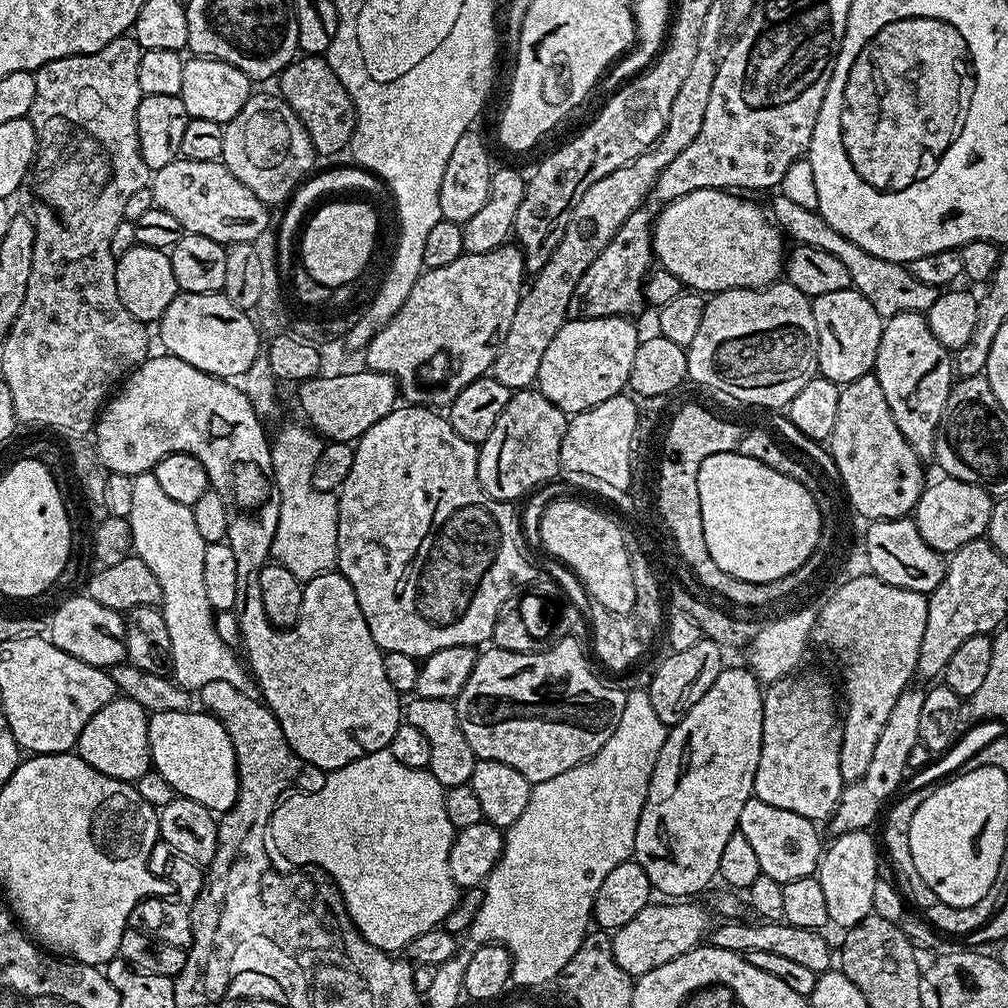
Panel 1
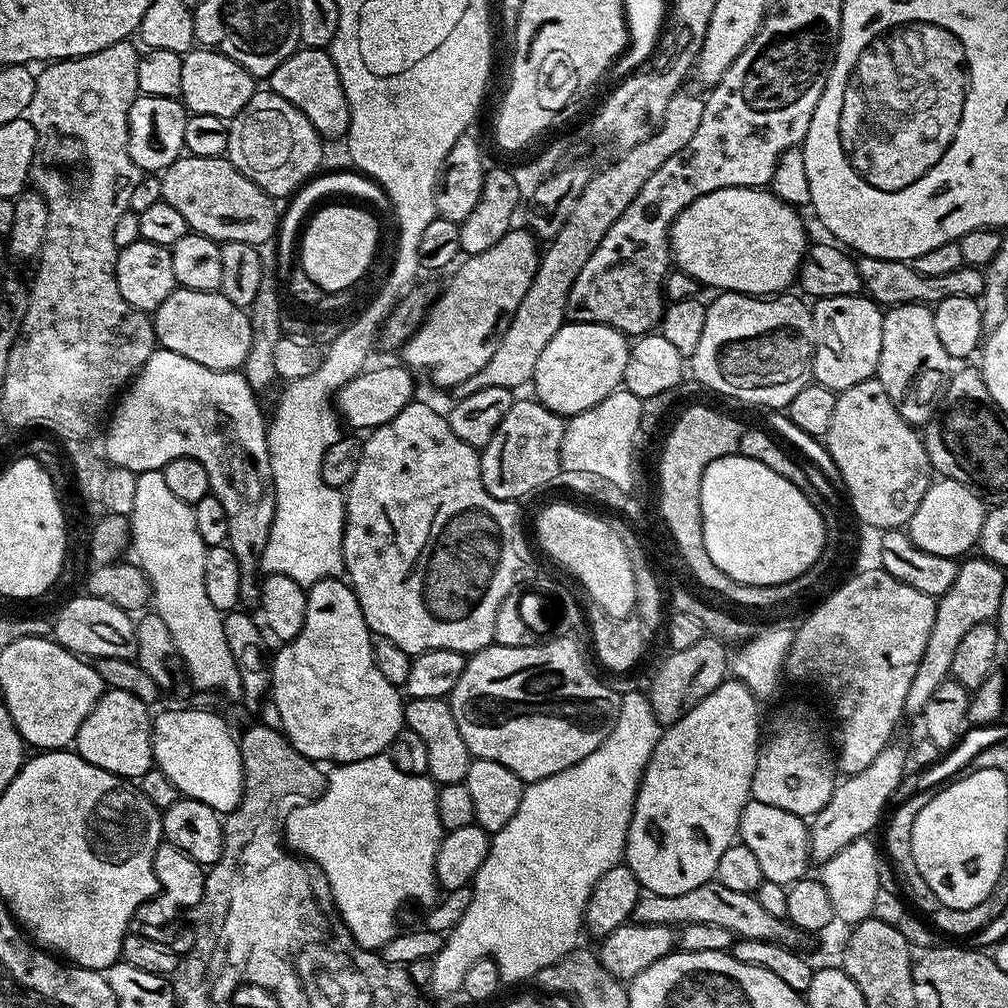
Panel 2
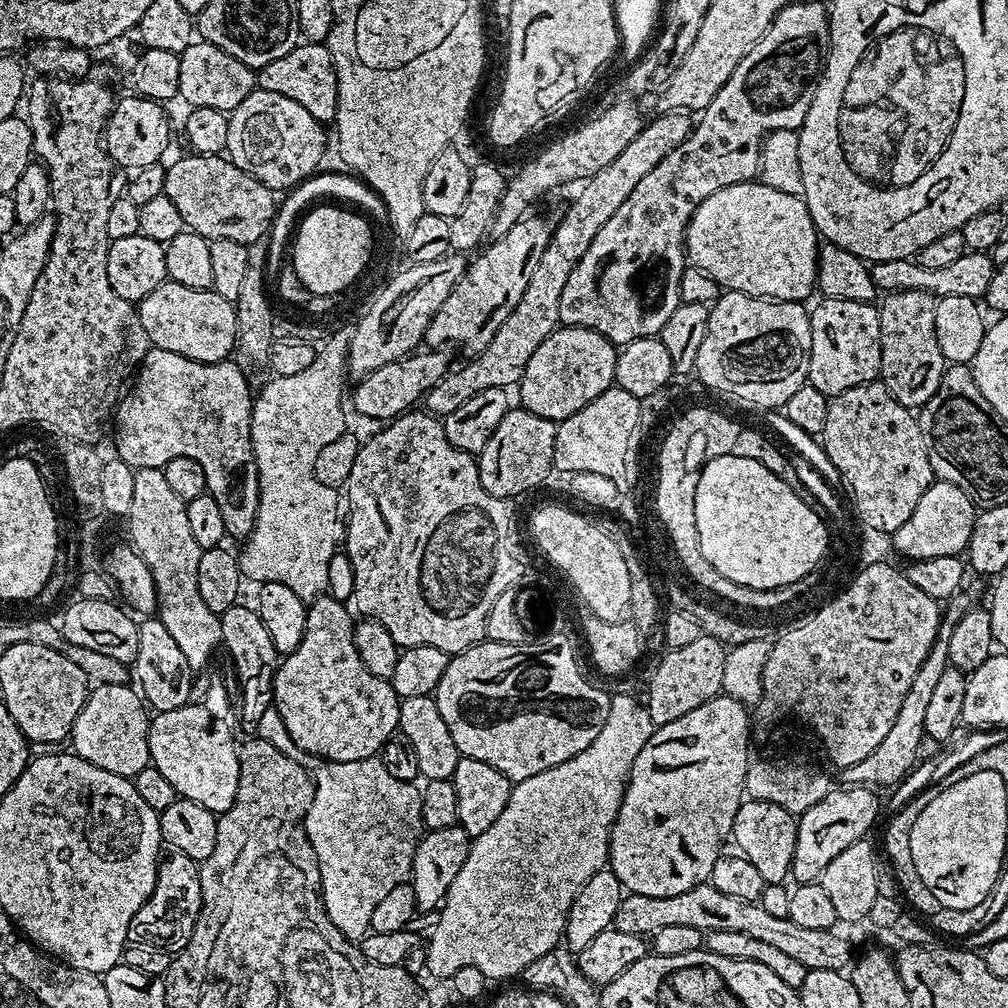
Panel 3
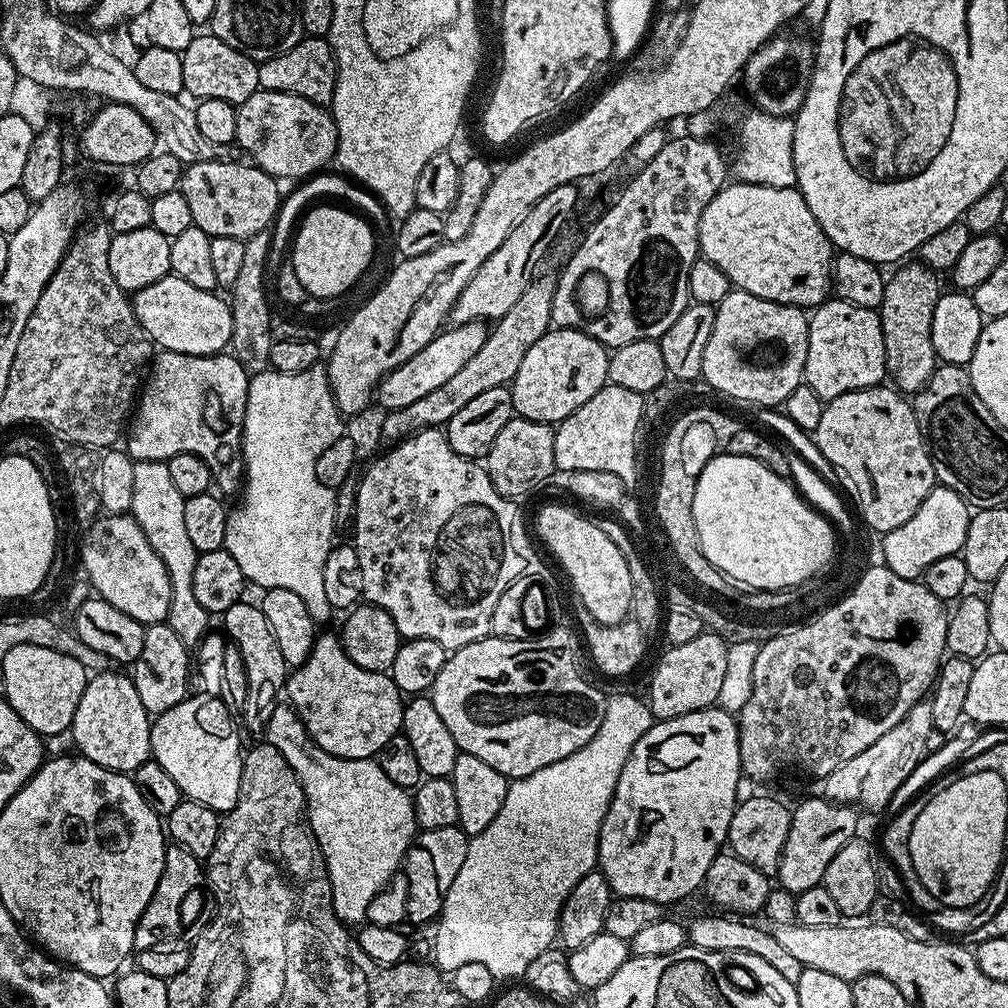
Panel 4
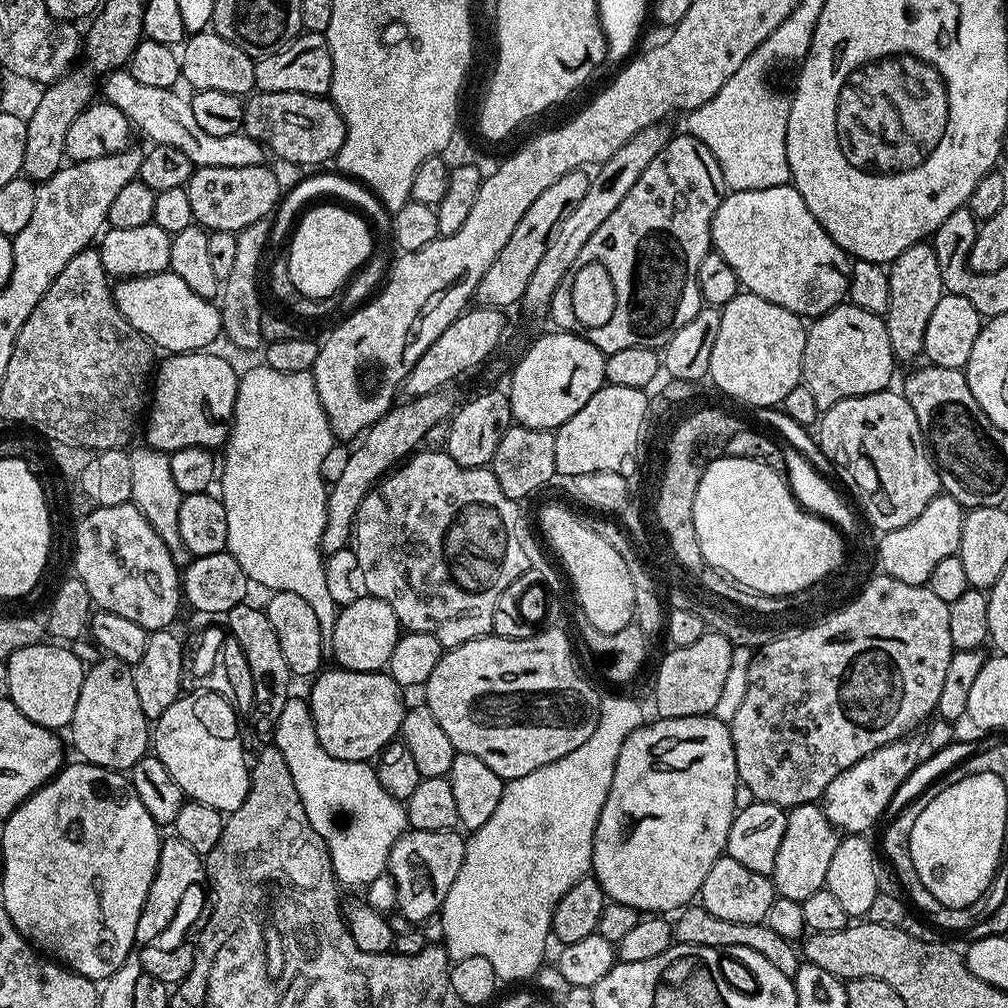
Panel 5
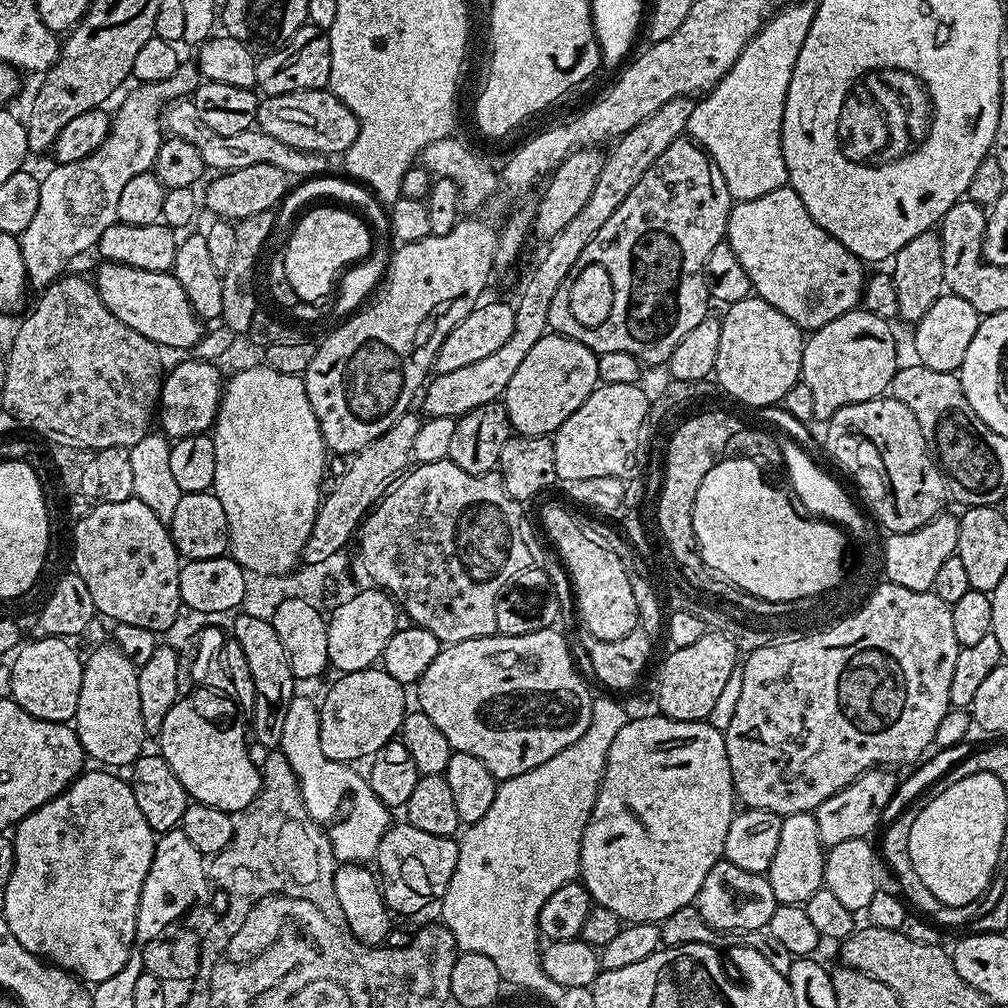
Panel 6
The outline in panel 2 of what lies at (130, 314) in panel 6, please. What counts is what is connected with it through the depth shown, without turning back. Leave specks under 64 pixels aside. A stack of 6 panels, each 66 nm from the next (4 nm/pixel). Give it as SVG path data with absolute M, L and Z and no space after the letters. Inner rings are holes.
M179 286L172 289L154 313L156 339L160 348L182 354L210 370L234 372L243 369L251 350L249 313L234 306L223 292L199 292Z

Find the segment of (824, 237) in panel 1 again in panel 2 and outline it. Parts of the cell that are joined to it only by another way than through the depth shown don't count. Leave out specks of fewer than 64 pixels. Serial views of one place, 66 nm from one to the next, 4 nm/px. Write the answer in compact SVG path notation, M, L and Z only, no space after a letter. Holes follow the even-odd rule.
M860 256L856 260L858 274L864 283L864 292L881 306L894 304L927 304L935 306L946 298L979 298L984 293L984 273L979 268L961 266L958 270L950 270L950 274L938 274L930 278L926 274L918 274L918 270L907 260L883 260L873 256Z

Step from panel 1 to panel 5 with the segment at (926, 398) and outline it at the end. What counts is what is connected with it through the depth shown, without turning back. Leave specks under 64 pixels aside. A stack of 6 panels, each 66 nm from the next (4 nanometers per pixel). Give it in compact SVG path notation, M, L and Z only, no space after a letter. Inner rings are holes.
M921 242L904 248L888 268L888 285L890 286L890 306L882 317L886 326L886 334L890 334L892 355L897 361L912 360L924 350L926 326L930 322L930 314L934 314L934 306L944 295L942 270L938 266L936 251L931 243Z

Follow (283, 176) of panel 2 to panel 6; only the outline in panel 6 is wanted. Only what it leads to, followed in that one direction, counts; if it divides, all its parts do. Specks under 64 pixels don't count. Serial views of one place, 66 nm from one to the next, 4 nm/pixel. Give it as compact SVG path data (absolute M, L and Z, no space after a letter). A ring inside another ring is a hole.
M315 88L305 92L291 92L281 96L261 99L256 111L256 124L261 132L286 142L303 152L323 152L343 154L358 138L358 118L335 96L331 90Z

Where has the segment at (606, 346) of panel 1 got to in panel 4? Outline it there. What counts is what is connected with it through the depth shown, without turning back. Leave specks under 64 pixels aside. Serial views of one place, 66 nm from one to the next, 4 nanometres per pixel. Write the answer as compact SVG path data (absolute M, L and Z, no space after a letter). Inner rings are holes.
M553 327L530 346L518 374L512 379L510 387L515 415L543 424L559 424L574 414L578 406L590 402L590 398L608 383L609 355L609 349L582 330Z

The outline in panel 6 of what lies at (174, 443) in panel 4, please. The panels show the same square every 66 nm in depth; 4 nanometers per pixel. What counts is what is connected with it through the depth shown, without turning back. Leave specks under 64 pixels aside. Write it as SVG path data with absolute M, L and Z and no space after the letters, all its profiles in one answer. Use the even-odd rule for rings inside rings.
M189 358L165 375L161 385L158 420L162 422L163 433L169 439L201 435L215 425L217 410L220 407L220 395L223 392L224 376L215 363Z

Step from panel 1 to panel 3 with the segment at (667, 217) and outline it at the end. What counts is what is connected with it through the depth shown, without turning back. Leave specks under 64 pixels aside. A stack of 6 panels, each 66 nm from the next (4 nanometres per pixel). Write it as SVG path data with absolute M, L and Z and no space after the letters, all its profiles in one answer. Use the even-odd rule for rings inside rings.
M759 182L726 186L714 194L710 194L710 198L706 198L706 202L702 202L702 206L698 206L698 210L692 216L690 223L688 223L686 256L690 263L694 266L698 266L702 270L706 270L706 274L710 274L710 278L714 278L720 283L721 289L729 292L741 292L747 296L758 296L761 300L807 301L807 296L810 295L811 292L815 293L817 291L816 259L819 253L816 223L810 218L810 210L806 206L806 202L803 198L795 196L794 194L782 194L782 190L774 190L770 186L766 186Z

